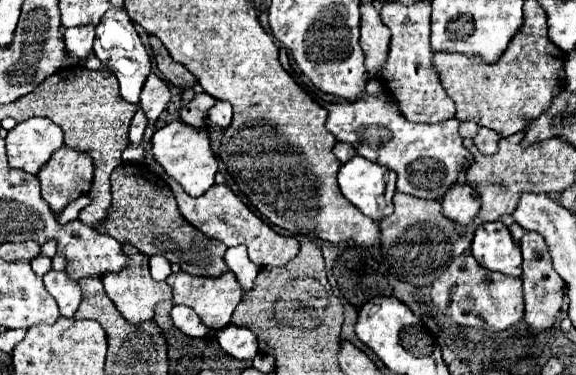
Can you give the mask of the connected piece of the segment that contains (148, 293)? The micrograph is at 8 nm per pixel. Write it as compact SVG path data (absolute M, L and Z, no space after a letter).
M121 243L121 247L125 249L125 255L129 257L127 267L121 269L119 273L107 273L101 277L103 285L105 285L105 293L109 295L109 299L117 305L117 309L125 315L125 319L129 323L141 323L141 321L149 321L153 319L153 307L159 301L171 299L171 289L165 281L155 281L149 275L149 257L143 255L137 247L133 247L131 243Z

